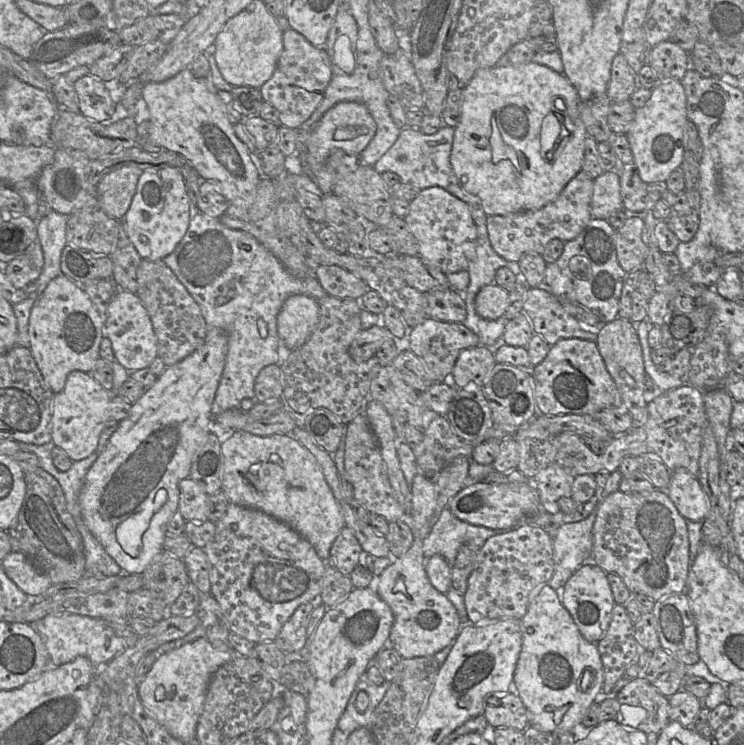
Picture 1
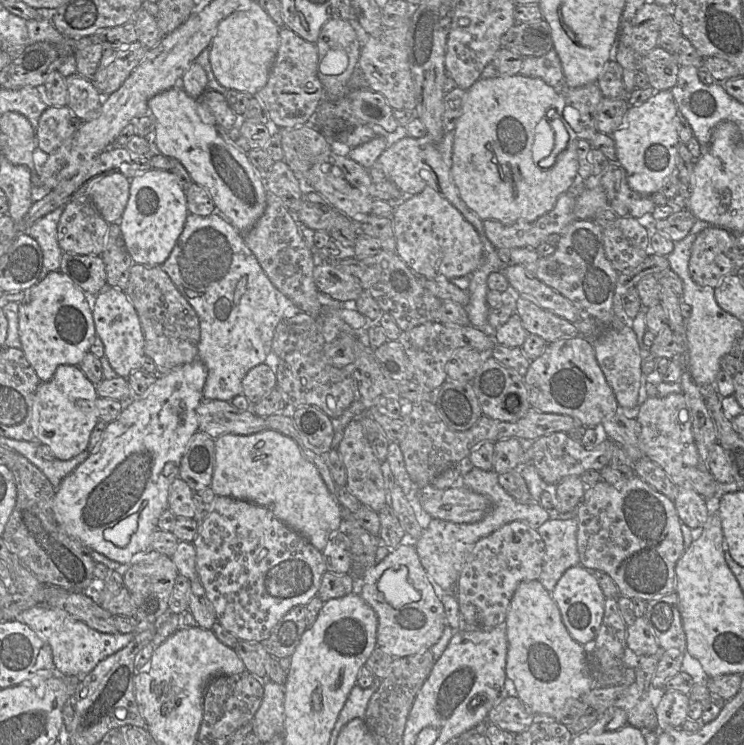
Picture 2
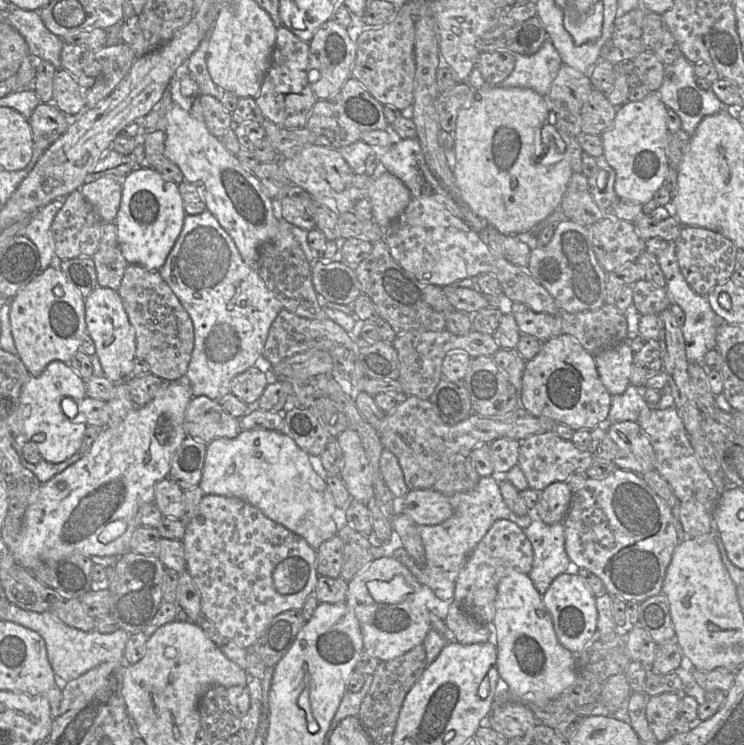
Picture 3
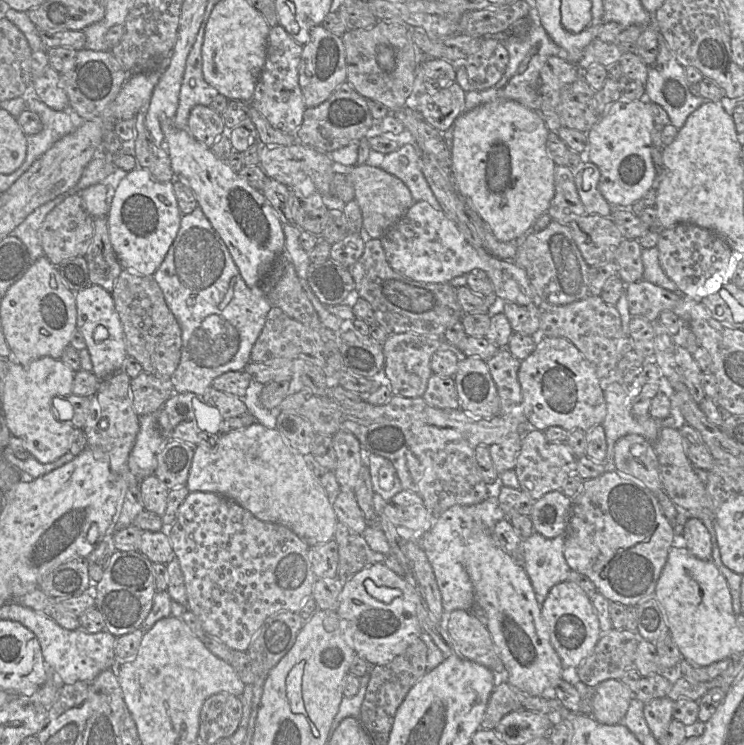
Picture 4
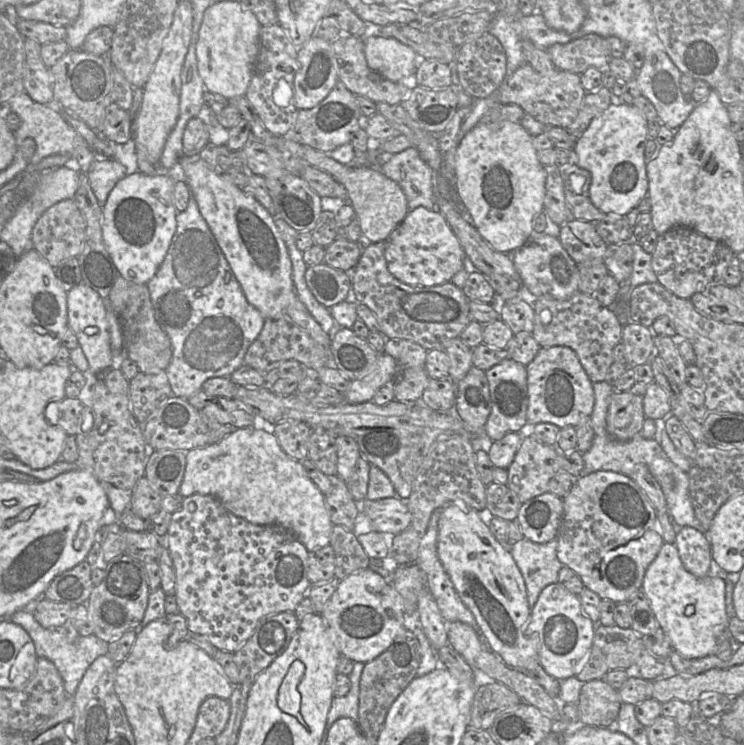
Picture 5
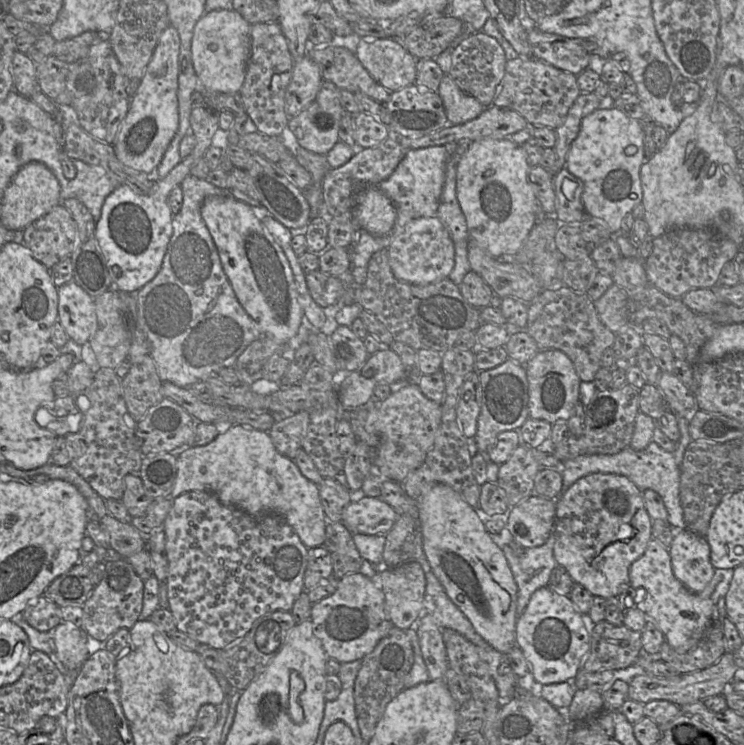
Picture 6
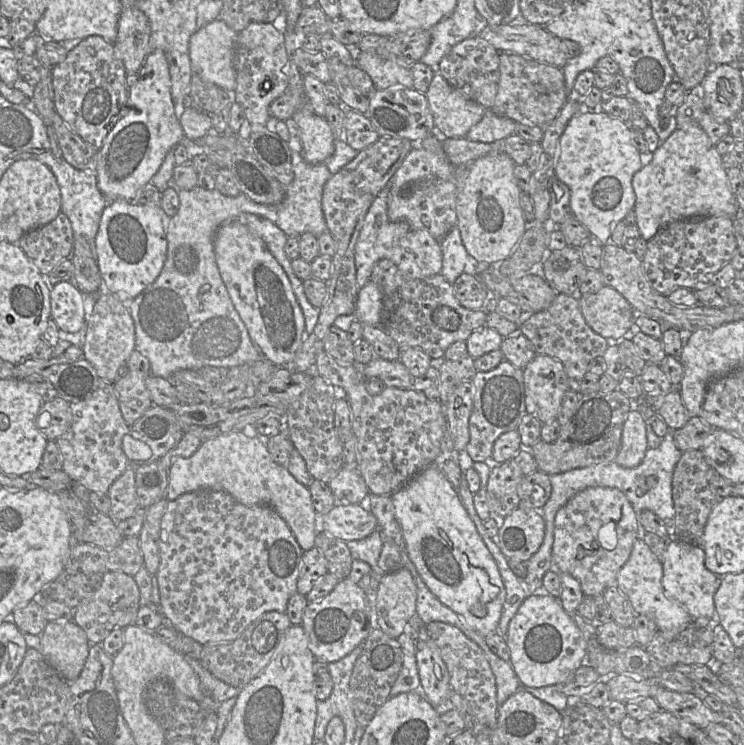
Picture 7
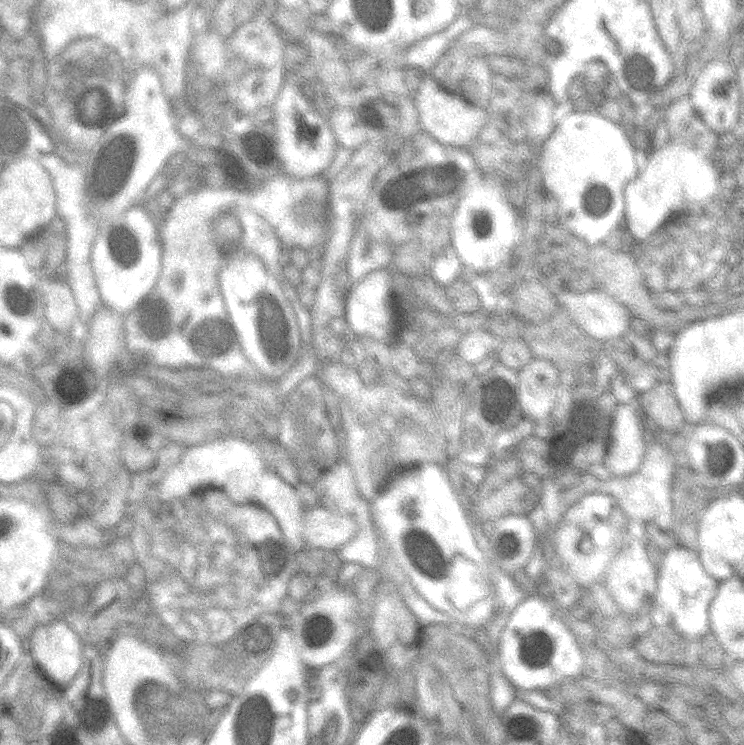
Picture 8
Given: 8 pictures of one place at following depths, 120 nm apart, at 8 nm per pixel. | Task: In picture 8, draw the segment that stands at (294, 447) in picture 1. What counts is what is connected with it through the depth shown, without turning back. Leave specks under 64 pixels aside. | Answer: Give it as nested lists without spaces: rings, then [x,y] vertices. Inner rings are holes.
[[[227,435],[187,447],[182,459],[153,487],[157,488],[160,505],[202,489],[221,489],[238,504],[254,503],[267,509],[276,519],[289,549],[301,551],[307,546],[303,525],[306,509],[295,487],[267,470],[259,450],[248,439]]]

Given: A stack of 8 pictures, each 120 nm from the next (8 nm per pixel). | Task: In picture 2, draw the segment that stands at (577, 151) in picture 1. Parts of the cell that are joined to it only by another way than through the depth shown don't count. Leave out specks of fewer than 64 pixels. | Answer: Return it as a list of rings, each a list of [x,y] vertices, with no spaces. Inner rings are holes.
[[[521,74],[480,78],[467,90],[461,116],[453,130],[452,176],[462,200],[482,221],[497,220],[507,225],[534,221],[552,210],[559,196],[571,187],[578,175],[578,158],[577,137],[568,124],[565,127],[571,144],[556,157],[551,167],[542,167],[532,159],[536,125],[550,109],[561,115],[564,106],[565,100],[558,88],[540,78]]]

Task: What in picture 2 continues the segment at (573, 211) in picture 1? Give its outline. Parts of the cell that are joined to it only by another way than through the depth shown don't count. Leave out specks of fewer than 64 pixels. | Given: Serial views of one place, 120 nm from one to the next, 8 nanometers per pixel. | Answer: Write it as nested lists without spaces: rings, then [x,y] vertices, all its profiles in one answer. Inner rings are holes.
[[[569,192],[560,195],[552,210],[531,222],[507,225],[497,220],[483,220],[485,234],[496,249],[536,249],[547,236],[561,234],[576,219],[573,214],[576,197]]]

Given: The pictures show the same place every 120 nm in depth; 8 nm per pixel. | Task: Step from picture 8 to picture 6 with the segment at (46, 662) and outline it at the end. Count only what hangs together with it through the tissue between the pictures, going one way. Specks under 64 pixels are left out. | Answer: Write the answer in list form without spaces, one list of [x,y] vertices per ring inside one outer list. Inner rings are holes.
[[[62,621],[52,630],[58,659],[69,670],[80,670],[89,657],[88,634],[71,622]]]

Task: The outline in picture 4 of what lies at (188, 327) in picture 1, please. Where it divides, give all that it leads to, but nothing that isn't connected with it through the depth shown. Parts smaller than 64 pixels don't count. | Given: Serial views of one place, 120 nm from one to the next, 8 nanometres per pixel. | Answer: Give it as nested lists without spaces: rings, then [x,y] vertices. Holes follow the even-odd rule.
[[[123,269],[112,296],[123,327],[128,356],[135,358],[143,371],[161,378],[171,378],[181,358],[182,331],[154,277]]]

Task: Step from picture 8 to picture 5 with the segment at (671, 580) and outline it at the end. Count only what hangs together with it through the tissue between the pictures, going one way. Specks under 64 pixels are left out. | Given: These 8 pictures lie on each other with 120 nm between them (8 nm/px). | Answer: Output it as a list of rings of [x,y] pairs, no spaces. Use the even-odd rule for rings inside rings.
[[[690,526],[681,527],[676,533],[674,545],[688,572],[698,578],[708,575],[711,546],[705,533]]]

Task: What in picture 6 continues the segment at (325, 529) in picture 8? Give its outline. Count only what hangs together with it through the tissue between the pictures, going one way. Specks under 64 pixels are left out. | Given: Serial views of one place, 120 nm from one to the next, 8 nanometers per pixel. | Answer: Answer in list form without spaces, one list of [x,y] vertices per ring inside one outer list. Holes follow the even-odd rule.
[[[364,497],[351,502],[342,513],[341,523],[352,534],[386,534],[395,524],[397,513],[379,498]]]

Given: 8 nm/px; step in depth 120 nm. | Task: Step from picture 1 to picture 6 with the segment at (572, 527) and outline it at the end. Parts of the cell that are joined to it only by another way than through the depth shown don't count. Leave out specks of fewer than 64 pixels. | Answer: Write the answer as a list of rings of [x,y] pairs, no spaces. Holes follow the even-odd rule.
[[[554,530],[541,546],[526,548],[517,556],[511,547],[497,546],[503,551],[514,581],[517,585],[516,613],[519,617],[525,610],[531,595],[549,584],[551,571],[558,565],[554,556]]]

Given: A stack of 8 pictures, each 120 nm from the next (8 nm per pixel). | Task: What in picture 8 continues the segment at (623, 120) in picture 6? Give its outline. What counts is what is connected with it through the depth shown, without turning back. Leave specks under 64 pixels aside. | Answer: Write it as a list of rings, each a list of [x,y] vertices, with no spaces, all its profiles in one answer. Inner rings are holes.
[[[599,114],[567,115],[541,146],[543,188],[557,202],[561,224],[593,247],[624,217],[624,189],[638,176],[634,151],[621,129]]]

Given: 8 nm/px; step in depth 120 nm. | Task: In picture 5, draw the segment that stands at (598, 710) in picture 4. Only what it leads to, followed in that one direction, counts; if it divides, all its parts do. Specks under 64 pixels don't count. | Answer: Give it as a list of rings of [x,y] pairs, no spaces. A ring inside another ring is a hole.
[[[604,680],[585,682],[577,702],[579,723],[606,728],[616,723],[621,704],[618,690]]]

